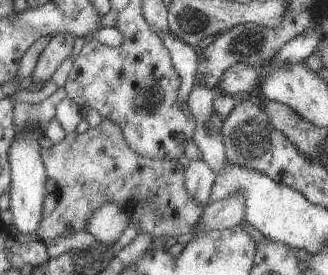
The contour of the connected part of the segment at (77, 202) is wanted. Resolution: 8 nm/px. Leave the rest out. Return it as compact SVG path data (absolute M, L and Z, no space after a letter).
M101 120L98 126L88 127L81 134L75 131L65 134L64 138L57 144L50 146L50 148L41 148L41 158L44 160L48 184L55 191L57 197L56 206L41 218L41 222L35 230L34 237L43 242L54 240L58 236L66 238L73 232L84 230L84 224L88 222L92 212L106 202L120 206L128 218L127 223L134 224L138 233L146 232L154 238L188 234L196 226L196 222L200 220L200 215L204 212L205 206L196 204L192 200L192 196L186 192L184 168L177 160L158 160L136 154L124 142L120 128L110 120Z

